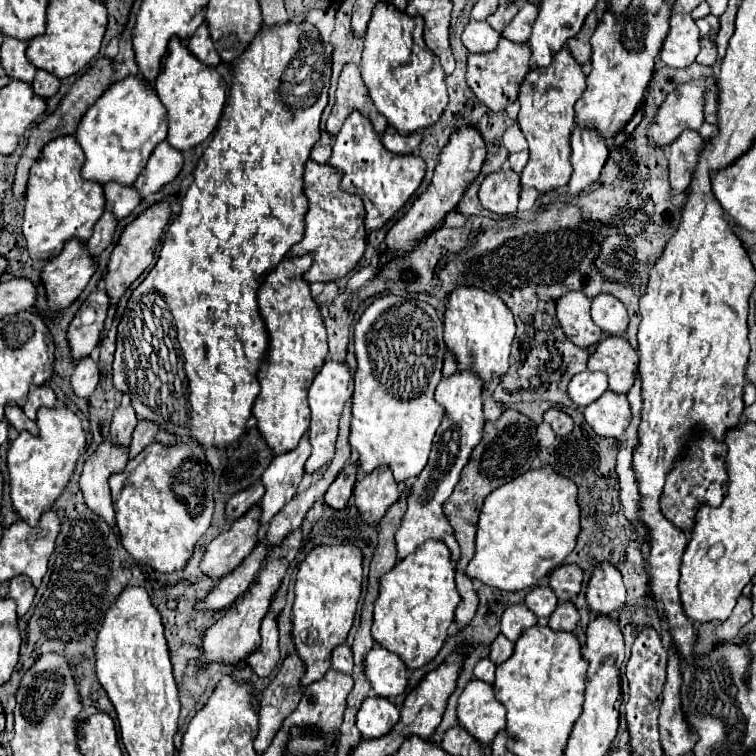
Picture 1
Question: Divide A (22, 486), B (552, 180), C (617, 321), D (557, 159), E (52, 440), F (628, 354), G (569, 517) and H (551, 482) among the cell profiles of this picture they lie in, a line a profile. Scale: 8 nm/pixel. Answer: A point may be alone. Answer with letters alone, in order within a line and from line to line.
A E
B D
C
F
G H

